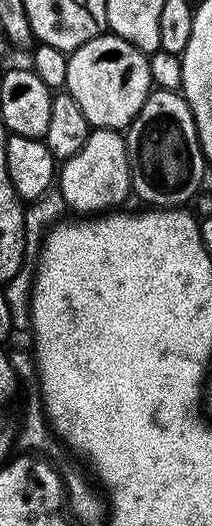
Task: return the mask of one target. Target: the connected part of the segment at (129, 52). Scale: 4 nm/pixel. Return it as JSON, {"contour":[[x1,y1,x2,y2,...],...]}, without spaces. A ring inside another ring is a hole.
{"contour":[[104,33,70,52,65,90,81,105,81,113,95,129,126,129,153,90,151,61,129,41]]}

